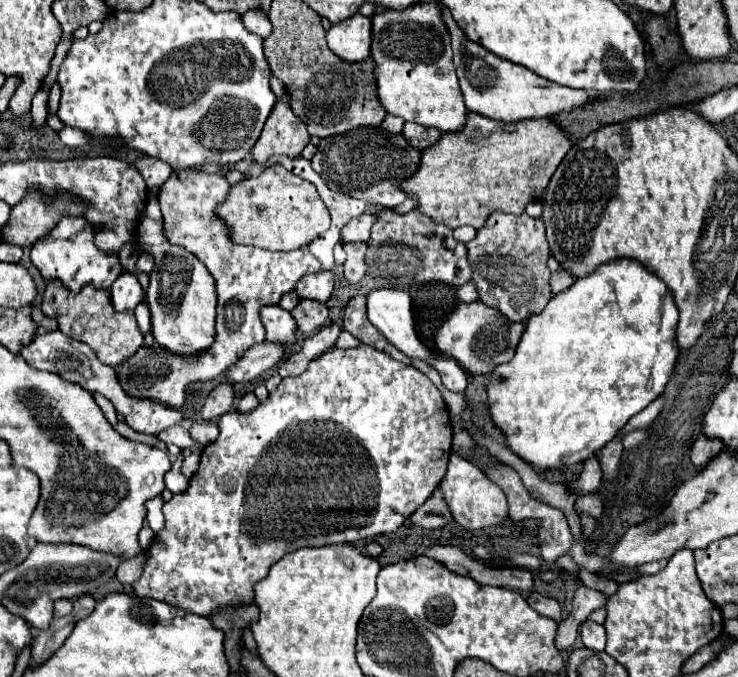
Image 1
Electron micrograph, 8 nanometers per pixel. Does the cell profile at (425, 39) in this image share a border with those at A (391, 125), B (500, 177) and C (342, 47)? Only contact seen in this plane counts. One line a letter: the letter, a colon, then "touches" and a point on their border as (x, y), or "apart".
A: touches (397, 116)
B: touches (460, 127)
C: touches (371, 36)

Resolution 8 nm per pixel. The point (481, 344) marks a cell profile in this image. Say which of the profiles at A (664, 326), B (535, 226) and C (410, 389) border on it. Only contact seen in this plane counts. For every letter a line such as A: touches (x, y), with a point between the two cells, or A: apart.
A: touches (514, 353)
B: touches (501, 312)
C: apart

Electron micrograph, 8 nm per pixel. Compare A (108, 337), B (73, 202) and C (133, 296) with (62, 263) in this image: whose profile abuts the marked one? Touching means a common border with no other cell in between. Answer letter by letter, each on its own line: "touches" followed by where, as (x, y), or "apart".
A: touches (80, 289)
B: touches (56, 224)
C: touches (114, 280)

